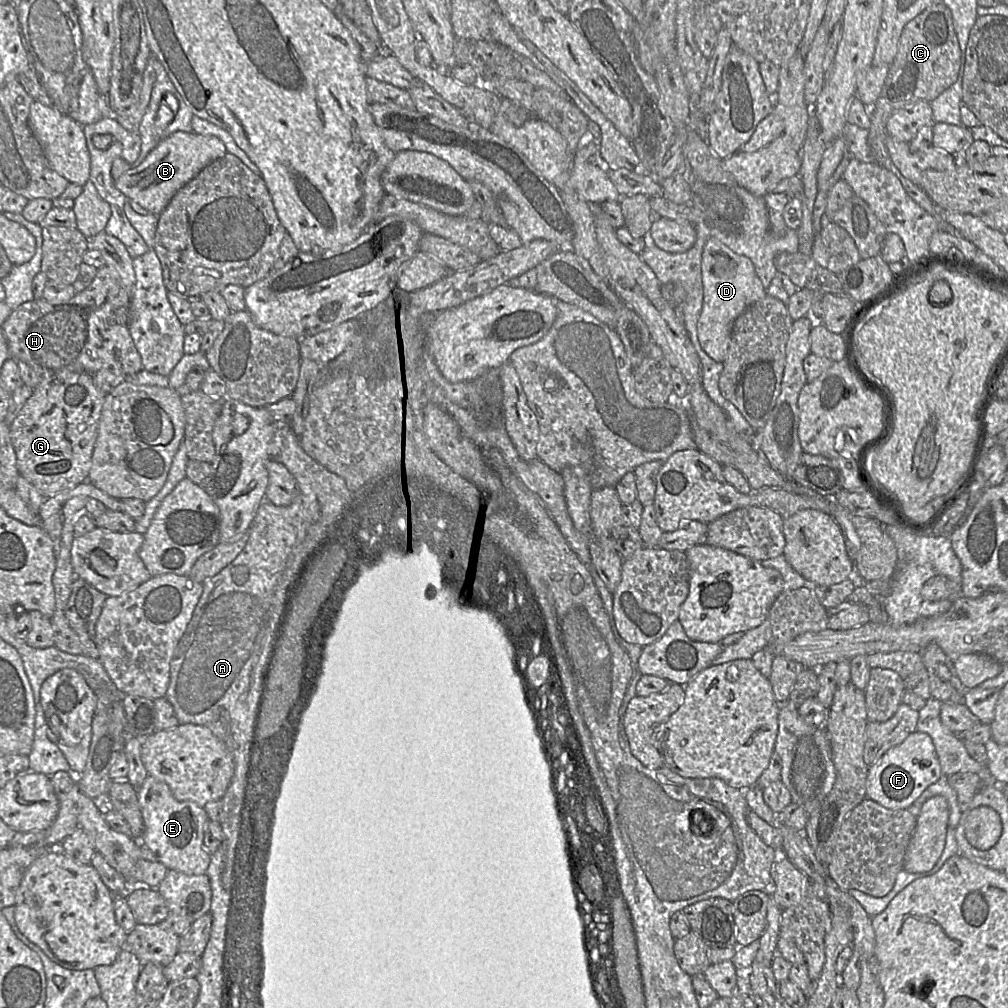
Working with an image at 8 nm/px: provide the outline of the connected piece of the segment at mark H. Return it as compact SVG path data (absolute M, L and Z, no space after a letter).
M104 264L89 286L61 304L51 304L39 298L22 303L15 308L2 325L10 357L24 361L42 378L62 371L87 372L99 370L119 371L134 375L143 369L141 356L128 329L129 294L121 284L113 267Z

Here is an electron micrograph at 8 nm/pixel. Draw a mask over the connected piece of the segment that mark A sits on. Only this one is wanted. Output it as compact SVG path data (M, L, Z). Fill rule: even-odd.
M301 358L299 378L291 395L297 405L297 410L290 423L274 422L274 428L284 430L287 435L283 441L282 451L271 460L284 465L295 479L296 498L286 506L276 506L268 500L262 501L249 528L248 539L243 550L229 565L203 583L203 591L192 618L170 662L170 681L165 698L172 705L179 724L194 724L208 728L233 759L234 773L226 791L230 791L236 779L237 785L245 785L257 702L271 656L276 624L286 589L304 557L321 537L329 532L331 524L352 499L353 492L347 488L344 479L312 459L299 442L299 436L303 432L303 421L308 415L310 394L326 373L327 364Z

